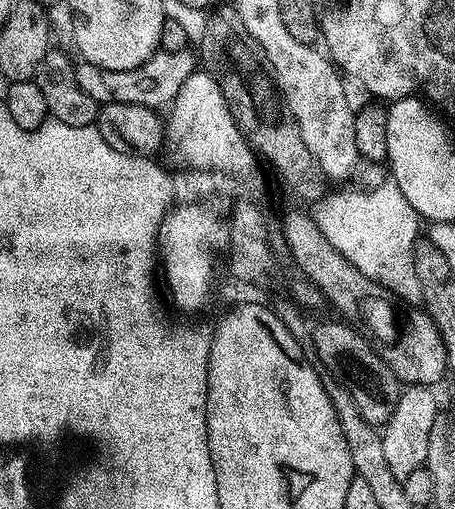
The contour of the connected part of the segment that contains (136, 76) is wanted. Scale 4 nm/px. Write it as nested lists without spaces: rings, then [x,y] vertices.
[[[188,48],[177,52],[158,49],[149,60],[145,60],[137,68],[128,70],[110,70],[92,62],[80,61],[75,67],[75,75],[81,88],[89,92],[89,96],[93,96],[97,103],[141,104],[150,110],[162,111],[171,106],[178,89],[196,70],[197,54],[194,49]]]

